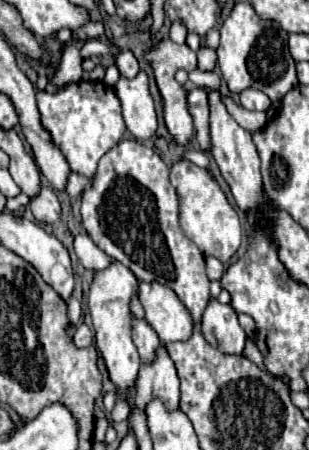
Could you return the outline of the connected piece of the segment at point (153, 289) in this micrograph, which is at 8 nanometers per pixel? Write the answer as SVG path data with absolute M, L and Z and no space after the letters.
M158 281L140 283L138 297L146 311L146 321L164 345L188 341L188 337L192 337L194 319L172 289L160 285Z

